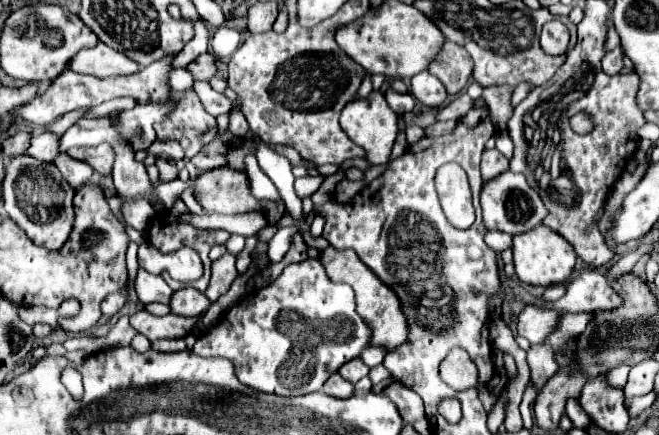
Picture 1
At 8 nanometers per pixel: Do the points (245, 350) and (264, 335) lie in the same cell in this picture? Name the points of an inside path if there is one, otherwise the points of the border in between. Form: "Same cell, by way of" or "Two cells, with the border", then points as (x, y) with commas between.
Same cell, by way of (256, 344)

